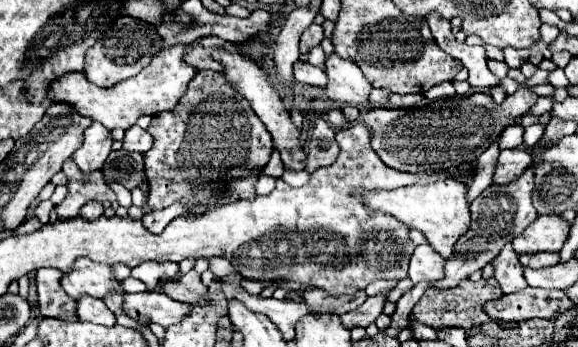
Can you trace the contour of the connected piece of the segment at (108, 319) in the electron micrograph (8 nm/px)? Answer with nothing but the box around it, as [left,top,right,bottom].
[77,297,115,327]

